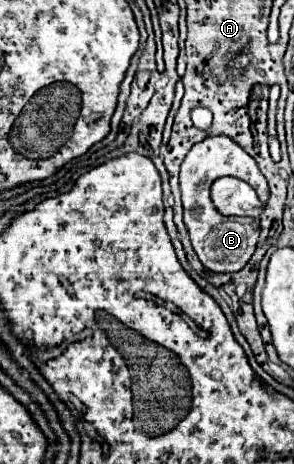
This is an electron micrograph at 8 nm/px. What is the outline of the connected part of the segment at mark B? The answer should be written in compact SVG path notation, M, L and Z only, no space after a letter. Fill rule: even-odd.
M208 137L196 143L186 155L180 169L180 187L182 187L182 203L184 203L184 225L188 227L192 249L196 251L202 265L214 273L234 273L240 271L256 251L260 221L252 217L224 217L216 211L210 199L212 181L222 175L234 175L248 185L252 185L262 203L268 201L268 183L260 173L256 161L230 137Z

